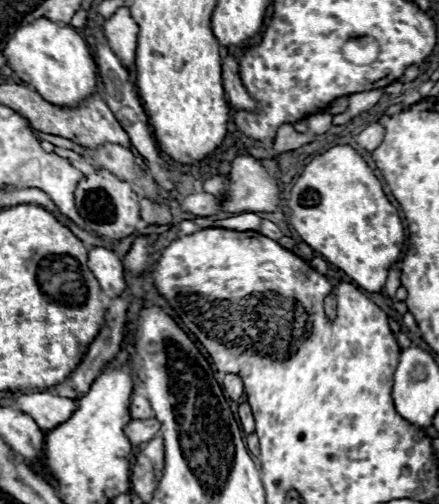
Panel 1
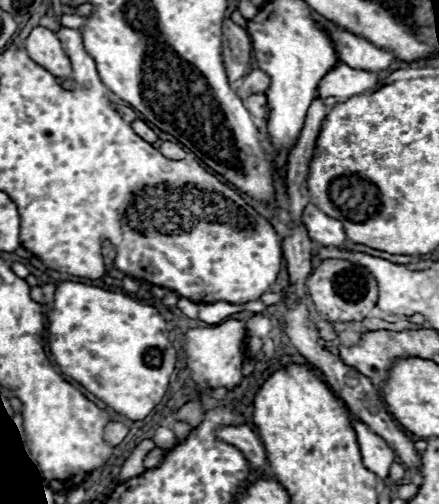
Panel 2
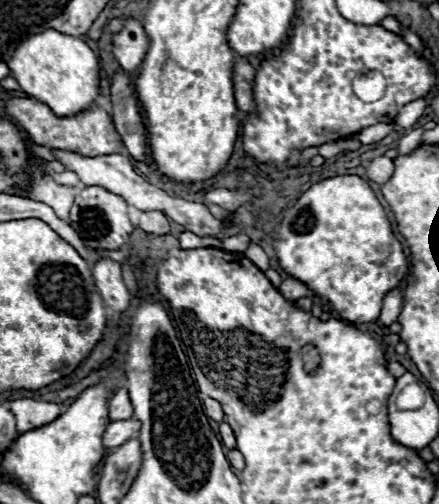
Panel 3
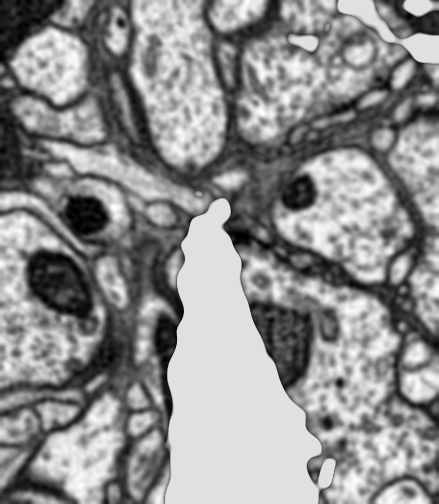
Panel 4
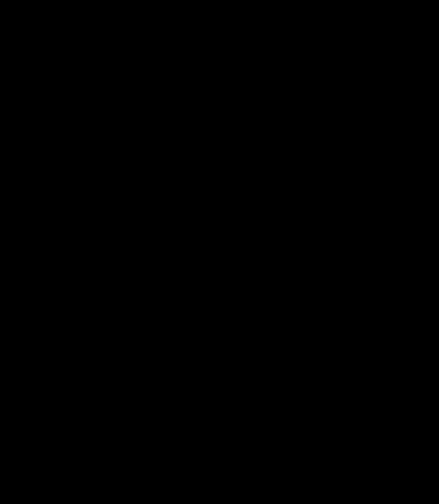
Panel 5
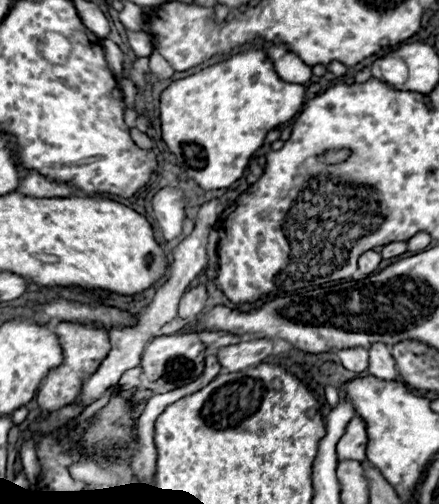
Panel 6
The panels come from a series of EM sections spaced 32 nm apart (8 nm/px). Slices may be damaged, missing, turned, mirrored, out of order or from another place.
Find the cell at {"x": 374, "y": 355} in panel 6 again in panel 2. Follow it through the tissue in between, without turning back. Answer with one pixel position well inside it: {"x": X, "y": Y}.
{"x": 257, "y": 81}

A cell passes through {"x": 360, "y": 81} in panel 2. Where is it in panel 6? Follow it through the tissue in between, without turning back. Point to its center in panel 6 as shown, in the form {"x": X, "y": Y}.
{"x": 353, "y": 446}

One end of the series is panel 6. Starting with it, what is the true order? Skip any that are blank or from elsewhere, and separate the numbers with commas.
6, 4, 3, 1, 2

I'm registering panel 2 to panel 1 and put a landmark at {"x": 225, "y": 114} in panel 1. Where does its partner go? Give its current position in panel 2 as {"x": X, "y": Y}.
{"x": 256, "y": 418}

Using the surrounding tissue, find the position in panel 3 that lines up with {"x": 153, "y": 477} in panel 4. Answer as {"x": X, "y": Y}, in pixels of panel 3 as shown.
{"x": 129, "y": 490}

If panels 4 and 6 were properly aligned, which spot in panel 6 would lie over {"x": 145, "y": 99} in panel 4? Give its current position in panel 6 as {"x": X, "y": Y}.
{"x": 77, "y": 275}

